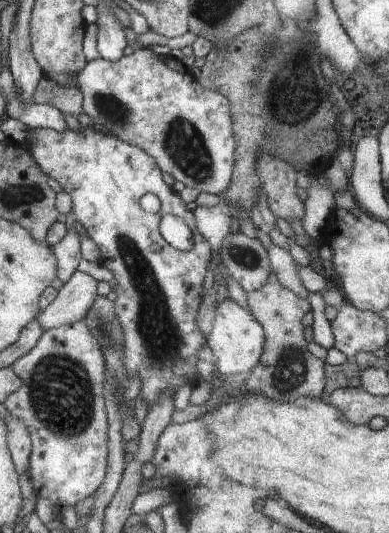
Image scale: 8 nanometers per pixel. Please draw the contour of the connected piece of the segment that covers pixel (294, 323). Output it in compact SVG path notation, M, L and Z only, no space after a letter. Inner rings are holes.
M272 271L270 279L263 288L246 293L246 302L250 312L262 324L266 334L262 359L244 382L248 393L265 395L271 401L283 403L291 403L305 396L321 398L325 385L326 363L307 351L307 343L303 339L303 325L299 323L303 315L309 311L306 298L299 297L293 290L287 289Z

